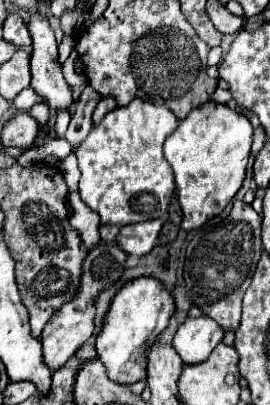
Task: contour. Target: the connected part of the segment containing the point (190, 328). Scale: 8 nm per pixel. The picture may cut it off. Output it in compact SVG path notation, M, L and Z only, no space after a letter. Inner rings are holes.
M205 314L199 318L185 318L185 322L177 328L173 348L185 364L205 362L213 348L223 340L223 334L225 330L221 330L221 326Z

